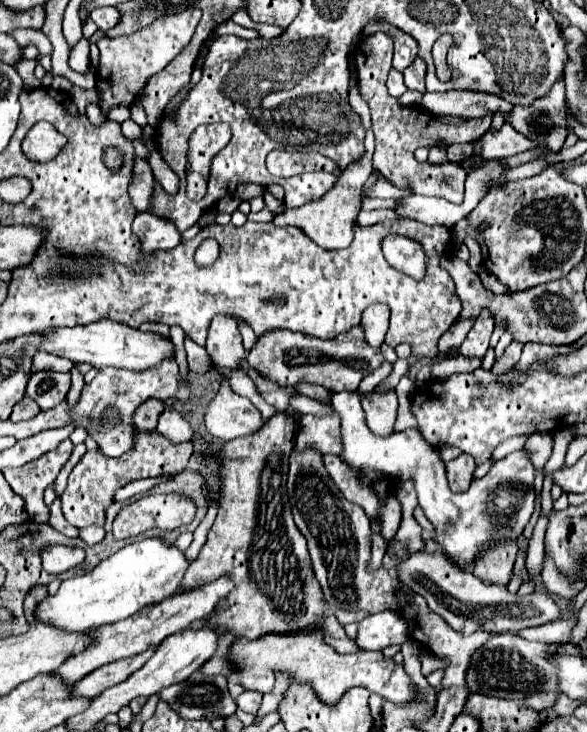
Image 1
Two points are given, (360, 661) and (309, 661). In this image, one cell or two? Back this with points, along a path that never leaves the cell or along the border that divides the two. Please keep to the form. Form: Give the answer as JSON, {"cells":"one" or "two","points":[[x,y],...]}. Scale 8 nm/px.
{"cells":"one","points":[[354,668]]}

